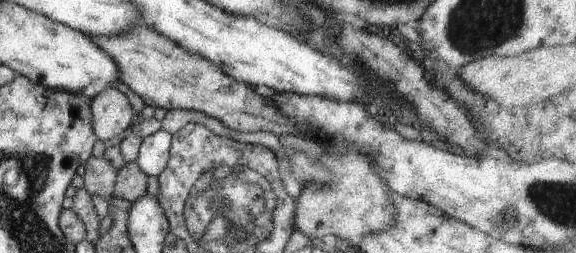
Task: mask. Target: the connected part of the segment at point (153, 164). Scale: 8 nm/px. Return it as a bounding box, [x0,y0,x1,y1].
[137,129,172,176]

